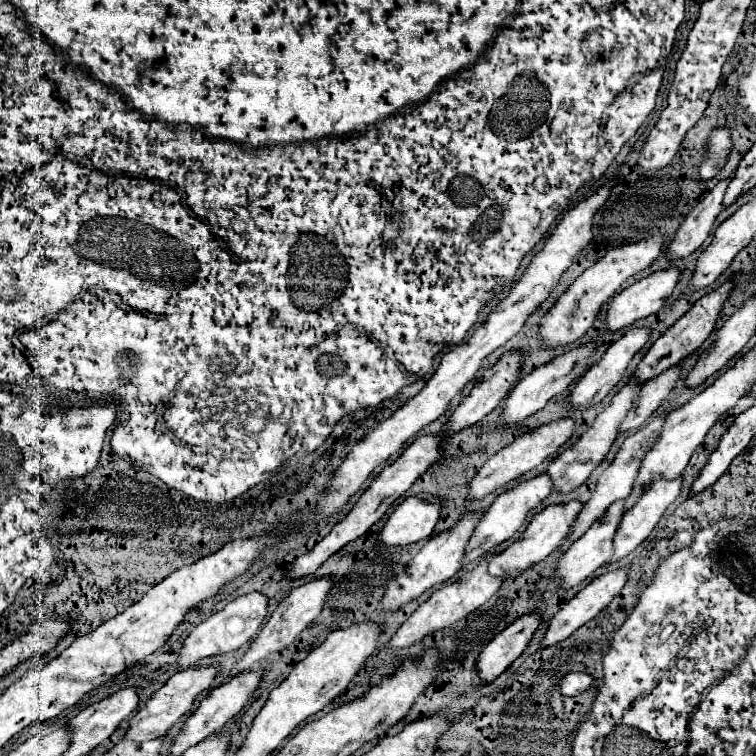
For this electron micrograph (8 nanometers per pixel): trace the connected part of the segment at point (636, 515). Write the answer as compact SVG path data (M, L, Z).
M681 477L675 481L655 479L655 483L651 483L647 491L643 491L639 503L629 513L623 515L613 539L613 557L607 563L623 559L643 539L647 539L647 535L653 531L665 509L675 501L679 491L681 491Z

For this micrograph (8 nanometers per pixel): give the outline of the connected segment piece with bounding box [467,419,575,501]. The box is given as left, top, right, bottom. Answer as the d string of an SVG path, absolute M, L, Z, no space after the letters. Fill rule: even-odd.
M561 419L561 421L555 421L555 423L549 423L549 425L543 425L535 431L529 431L521 437L517 437L511 445L503 447L499 453L495 453L479 471L477 475L473 477L471 485L469 485L469 495L467 495L467 501L475 501L475 499L483 499L487 497L489 493L497 491L499 487L507 485L509 481L525 475L527 471L535 469L537 465L541 465L545 459L557 455L557 451L567 443L567 439L573 435L575 431L575 423L571 419Z

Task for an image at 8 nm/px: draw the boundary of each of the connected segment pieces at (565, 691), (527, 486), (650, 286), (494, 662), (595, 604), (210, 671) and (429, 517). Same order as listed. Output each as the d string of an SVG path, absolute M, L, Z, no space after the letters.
M567 673L563 681L559 683L559 693L561 695L579 695L591 687L593 679L585 673Z
M539 475L539 477L527 479L527 481L519 483L515 489L509 489L509 491L501 493L501 495L493 501L493 505L489 507L489 511L485 513L485 517L479 521L479 525L475 527L475 531L473 531L473 535L471 535L469 543L467 543L467 547L465 547L465 557L463 557L463 563L461 563L461 565L465 567L465 565L473 563L473 561L479 559L483 553L489 553L489 551L495 549L499 543L511 539L511 537L519 531L519 527L523 525L527 513L529 513L531 509L535 509L537 505L541 505L541 503L549 497L549 493L551 493L551 479L547 479L547 475Z
M667 269L667 271L657 271L645 279L639 279L631 287L623 289L615 299L607 303L607 313L605 313L605 331L607 333L617 333L629 325L633 325L639 319L645 319L651 313L657 313L663 307L663 299L667 299L679 279L679 269Z
M539 613L525 615L523 619L517 619L515 623L511 623L511 627L495 635L491 643L487 643L487 647L479 653L475 661L481 685L493 683L525 651L539 623L541 623Z
M627 567L603 573L597 579L593 579L585 589L581 589L569 603L561 607L561 611L553 615L539 649L547 649L551 645L565 641L571 633L575 633L581 625L585 625L601 609L605 609L611 603L611 599L623 589L627 573L629 573Z
M213 665L209 667L197 667L197 669L185 669L185 671L179 671L175 673L147 703L143 709L139 709L131 719L129 719L129 731L123 735L123 739L129 739L129 741L135 741L135 743L143 743L143 741L151 741L151 739L159 739L167 733L167 729L177 721L181 719L193 705L195 697L205 693L213 679L217 675L217 669Z
M429 495L429 501L423 497L407 497L387 519L385 527L377 537L377 545L395 547L411 545L421 539L431 537L431 531L439 519L439 499Z

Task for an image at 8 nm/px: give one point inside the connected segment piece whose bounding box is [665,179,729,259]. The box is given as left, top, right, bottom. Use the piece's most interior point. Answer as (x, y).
(695, 229)

